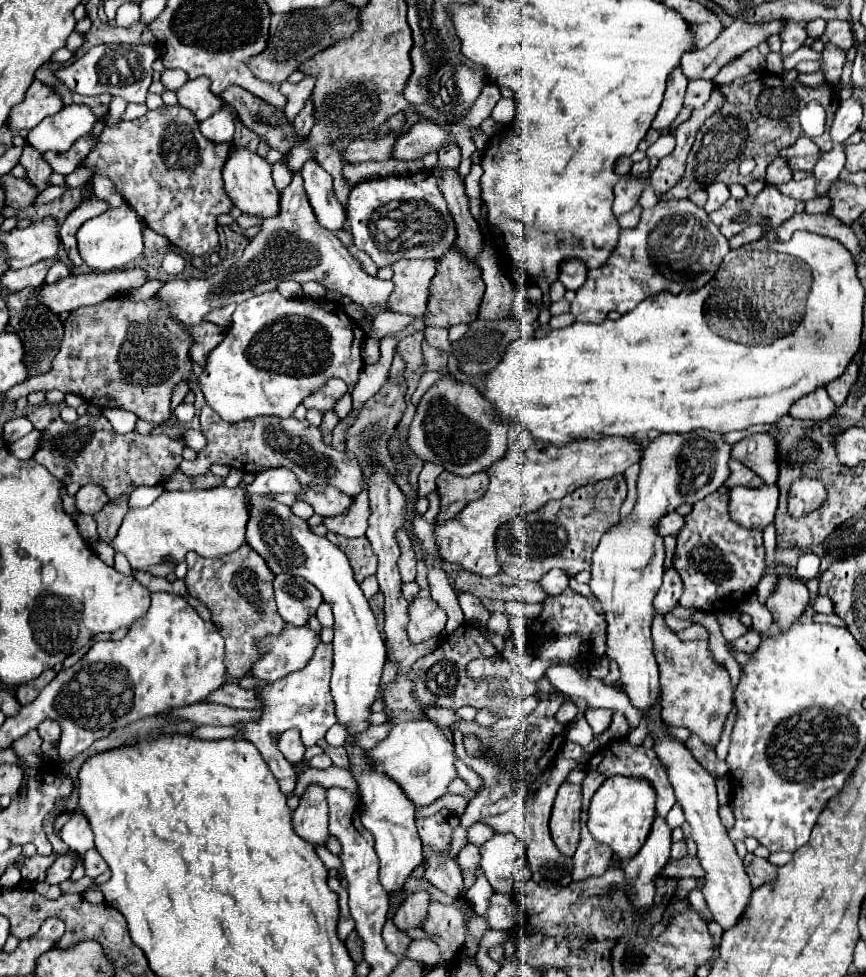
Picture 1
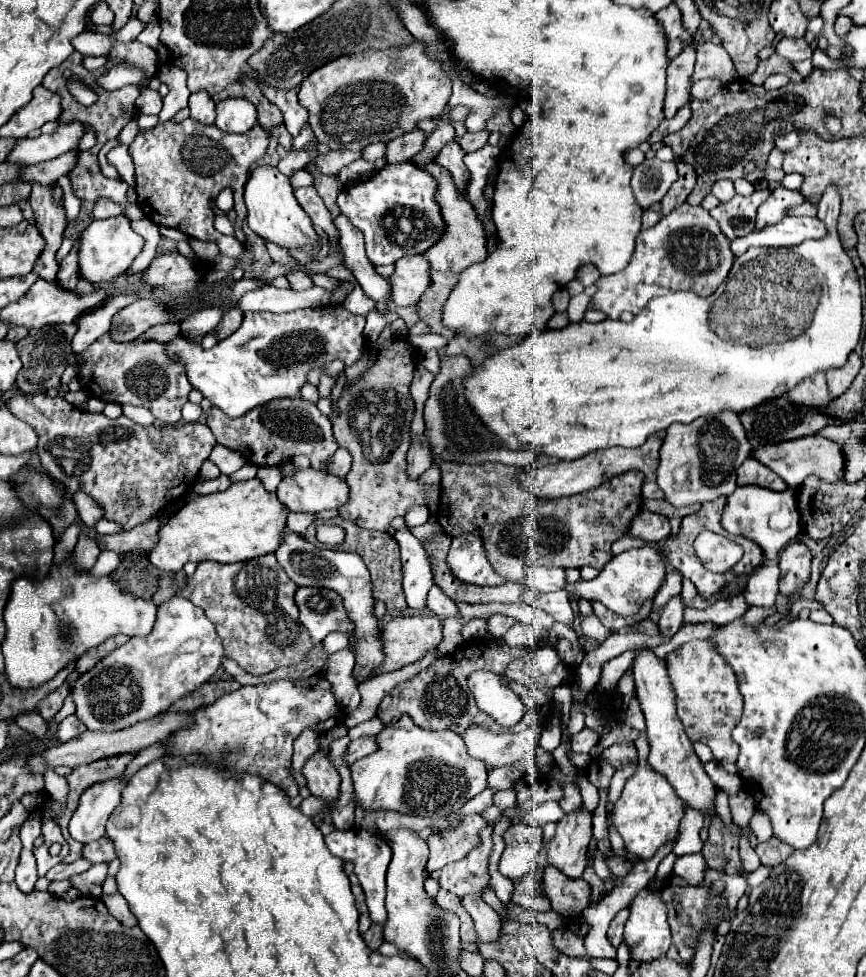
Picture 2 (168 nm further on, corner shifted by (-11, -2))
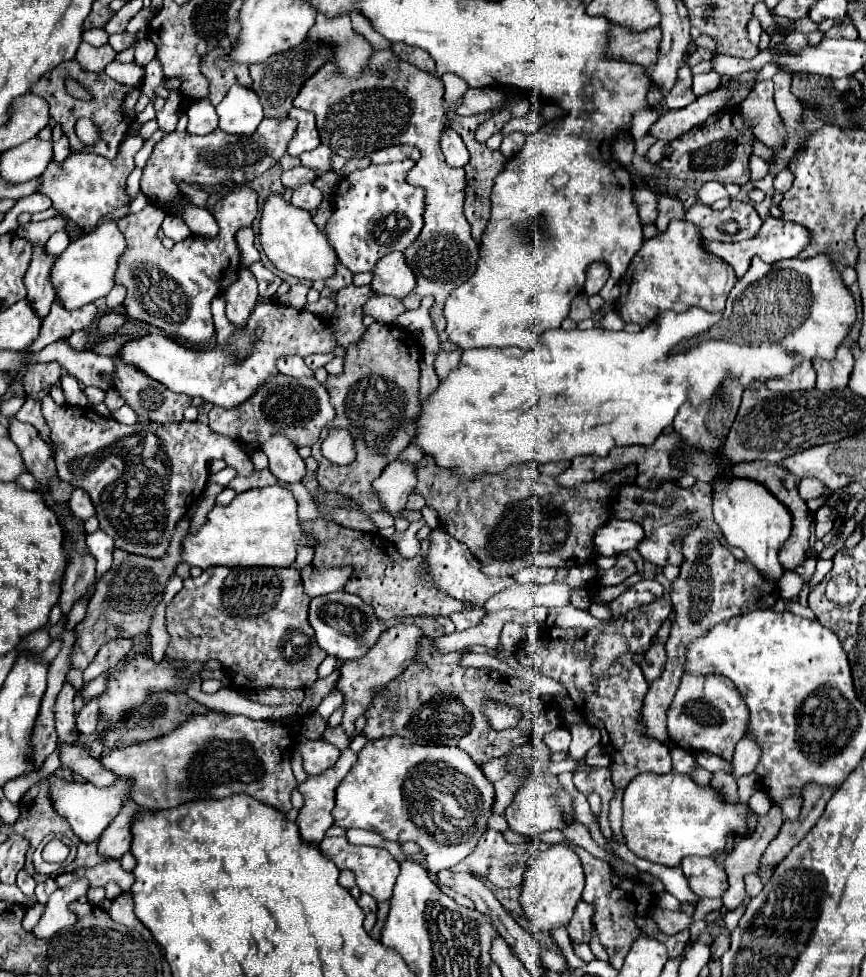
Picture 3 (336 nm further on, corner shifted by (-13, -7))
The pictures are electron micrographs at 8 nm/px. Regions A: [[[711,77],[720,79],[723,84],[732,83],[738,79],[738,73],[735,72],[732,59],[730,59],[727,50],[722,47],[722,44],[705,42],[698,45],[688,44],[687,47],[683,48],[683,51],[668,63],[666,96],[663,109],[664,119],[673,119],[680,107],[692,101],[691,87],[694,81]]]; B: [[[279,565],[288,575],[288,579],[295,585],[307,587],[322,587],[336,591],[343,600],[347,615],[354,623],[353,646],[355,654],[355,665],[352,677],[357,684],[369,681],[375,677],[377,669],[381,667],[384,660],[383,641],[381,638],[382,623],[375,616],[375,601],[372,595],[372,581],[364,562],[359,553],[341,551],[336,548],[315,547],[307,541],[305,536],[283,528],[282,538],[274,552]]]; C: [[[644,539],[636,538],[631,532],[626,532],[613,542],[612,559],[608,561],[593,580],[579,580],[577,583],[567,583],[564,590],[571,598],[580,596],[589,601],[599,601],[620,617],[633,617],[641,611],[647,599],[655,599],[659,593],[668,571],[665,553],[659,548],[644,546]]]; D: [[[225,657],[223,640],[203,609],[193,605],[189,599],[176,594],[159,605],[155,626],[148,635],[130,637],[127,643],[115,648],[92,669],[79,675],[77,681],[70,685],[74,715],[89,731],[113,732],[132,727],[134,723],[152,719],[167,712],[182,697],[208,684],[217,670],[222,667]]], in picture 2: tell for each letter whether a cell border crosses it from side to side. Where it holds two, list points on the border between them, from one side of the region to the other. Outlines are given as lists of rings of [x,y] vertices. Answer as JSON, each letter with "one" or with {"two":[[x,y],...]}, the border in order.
{"A":{"two":[[696,45],[695,66],[691,75],[692,82]]},"B":"one","C":{"two":[[643,546],[629,548],[612,556]]},"D":"one"}

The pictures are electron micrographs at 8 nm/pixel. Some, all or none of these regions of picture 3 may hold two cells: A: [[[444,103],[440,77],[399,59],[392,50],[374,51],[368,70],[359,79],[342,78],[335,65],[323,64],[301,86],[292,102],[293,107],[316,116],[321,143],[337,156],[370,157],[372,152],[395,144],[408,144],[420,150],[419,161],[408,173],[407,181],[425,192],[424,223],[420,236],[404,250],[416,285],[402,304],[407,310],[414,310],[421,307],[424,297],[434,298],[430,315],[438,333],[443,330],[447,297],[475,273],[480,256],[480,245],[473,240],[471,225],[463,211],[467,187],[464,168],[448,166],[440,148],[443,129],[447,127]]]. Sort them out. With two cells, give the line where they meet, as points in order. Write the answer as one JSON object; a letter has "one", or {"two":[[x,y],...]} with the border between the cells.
{"A":"one"}

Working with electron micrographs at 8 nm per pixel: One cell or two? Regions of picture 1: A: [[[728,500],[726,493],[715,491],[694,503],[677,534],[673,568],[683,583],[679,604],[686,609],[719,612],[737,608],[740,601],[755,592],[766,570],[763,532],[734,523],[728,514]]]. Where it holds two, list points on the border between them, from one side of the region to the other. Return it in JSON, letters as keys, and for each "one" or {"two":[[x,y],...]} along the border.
{"A":"one"}

